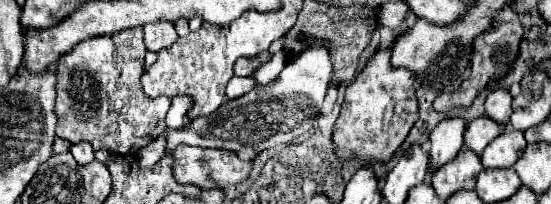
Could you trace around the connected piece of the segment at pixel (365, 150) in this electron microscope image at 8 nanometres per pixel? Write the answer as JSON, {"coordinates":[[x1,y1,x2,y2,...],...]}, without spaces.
{"coordinates":[[391,48,375,50,365,68,347,86,341,116,335,122,333,142,339,158,351,158,353,152,361,158,375,158,387,162,403,144,409,130,419,118,415,96,415,72,407,68,391,68]]}

